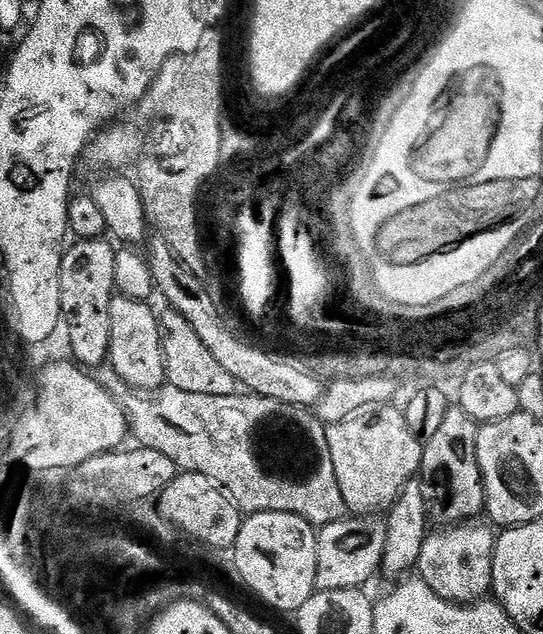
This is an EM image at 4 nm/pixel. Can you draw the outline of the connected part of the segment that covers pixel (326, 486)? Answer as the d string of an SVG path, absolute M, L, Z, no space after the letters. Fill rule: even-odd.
M105 372L102 383L124 408L131 439L136 439L135 443L139 447L166 454L166 458L170 458L170 462L174 462L180 472L206 474L206 478L210 478L227 492L241 513L293 512L306 518L306 522L314 526L333 524L349 515L342 490L338 490L338 478L334 474L334 462L330 458L325 425L311 411L255 394L186 394L186 390L171 386L152 391L133 391L115 372ZM267 420L268 429L264 432L263 444L260 441L260 427Z

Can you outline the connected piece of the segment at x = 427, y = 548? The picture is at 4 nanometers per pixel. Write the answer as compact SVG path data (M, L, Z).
M457 522L451 526L444 526L441 527L441 532L429 531L426 542L422 542L422 554L418 558L415 571L419 579L424 580L426 586L434 590L434 594L438 594L438 598L446 598L451 604L474 604L491 593L497 533L487 523L480 523Z

